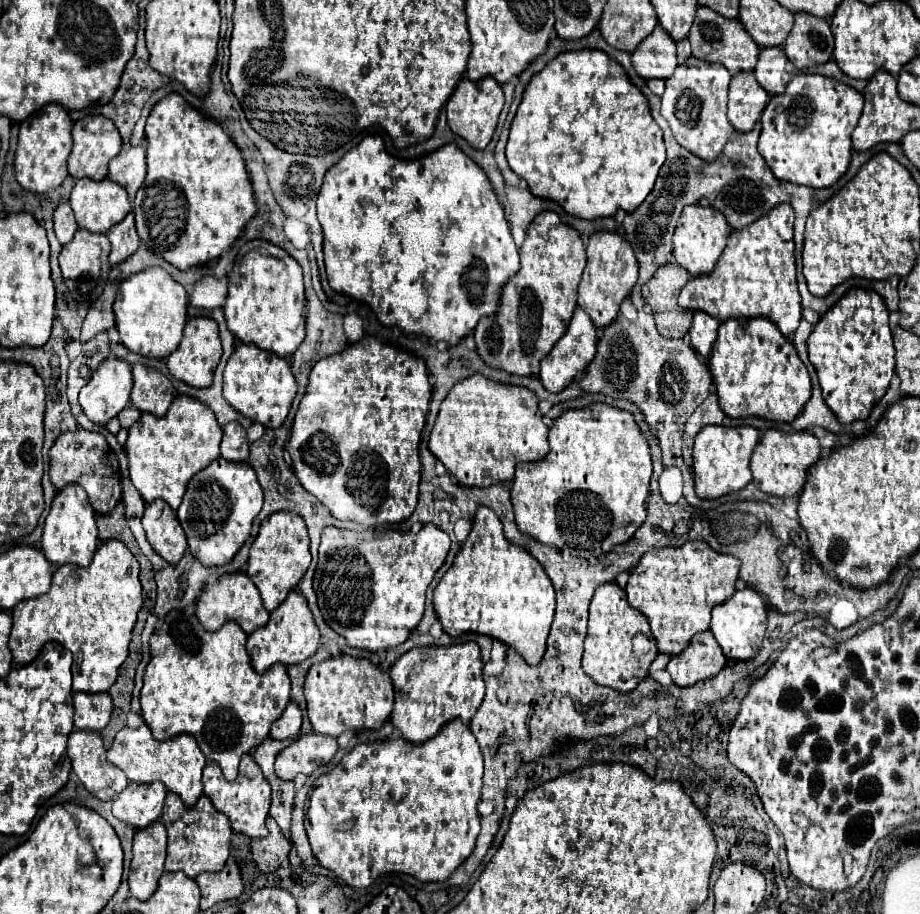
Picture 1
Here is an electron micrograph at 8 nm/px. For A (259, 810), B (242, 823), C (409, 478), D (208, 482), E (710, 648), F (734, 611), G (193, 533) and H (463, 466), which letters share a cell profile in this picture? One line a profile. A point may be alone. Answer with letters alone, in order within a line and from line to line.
A B
C
D G
E
F
H

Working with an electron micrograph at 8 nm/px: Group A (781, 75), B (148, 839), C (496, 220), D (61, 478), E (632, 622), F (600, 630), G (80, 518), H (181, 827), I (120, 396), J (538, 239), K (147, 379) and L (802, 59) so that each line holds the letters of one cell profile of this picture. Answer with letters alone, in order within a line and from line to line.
A
B
C
D
E F
G
H
I
J
K
L

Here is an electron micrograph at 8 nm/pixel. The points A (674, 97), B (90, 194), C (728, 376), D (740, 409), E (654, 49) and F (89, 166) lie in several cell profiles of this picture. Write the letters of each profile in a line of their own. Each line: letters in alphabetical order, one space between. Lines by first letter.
A
B
C D
E
F

